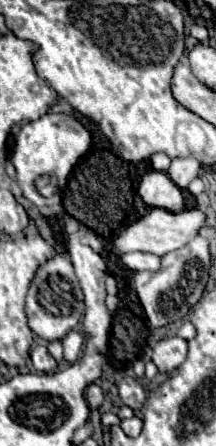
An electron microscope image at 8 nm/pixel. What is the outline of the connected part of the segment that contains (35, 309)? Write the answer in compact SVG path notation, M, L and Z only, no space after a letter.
M30 286L30 291L26 295L26 317L28 325L34 335L38 335L44 341L56 341L62 339L68 331L72 331L84 313L84 303L82 303L82 293L76 297L76 307L72 309L70 315L52 315L38 303L38 287Z

